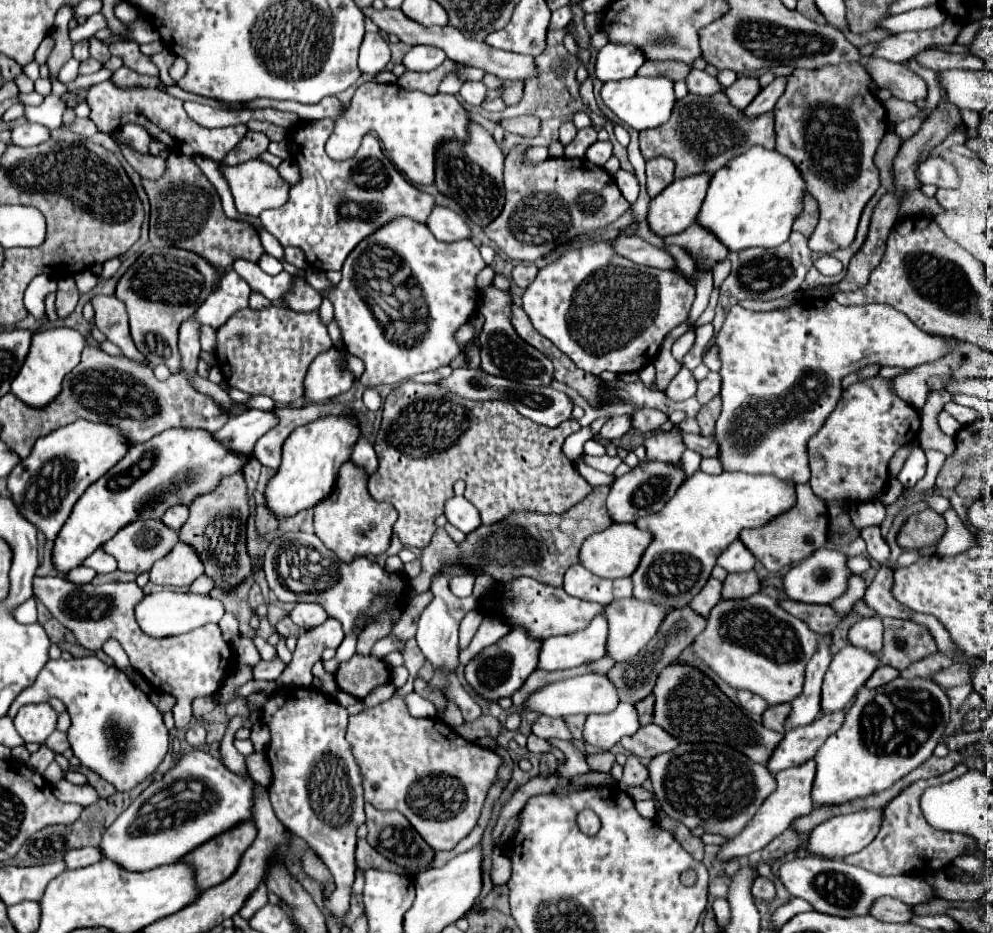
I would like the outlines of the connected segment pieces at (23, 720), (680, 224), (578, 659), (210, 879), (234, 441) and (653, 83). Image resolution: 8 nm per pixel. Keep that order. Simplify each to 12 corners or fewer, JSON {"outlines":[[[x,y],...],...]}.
{"outlines":[[[49,703],[25,705],[15,729],[25,743],[45,743],[57,713]],[[711,175],[675,179],[647,213],[675,235],[697,221]],[[607,621],[545,639],[537,667],[557,671],[605,655]],[[247,821],[191,851],[201,891],[229,879],[257,827]],[[273,411],[231,417],[215,437],[231,451],[253,445],[279,423]],[[667,77],[607,81],[601,97],[629,127],[669,121]]]}

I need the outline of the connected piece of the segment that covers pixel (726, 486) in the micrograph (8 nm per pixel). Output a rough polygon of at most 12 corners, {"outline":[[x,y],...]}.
{"outline":[[697,471],[659,513],[631,575],[675,609],[741,529],[795,505],[793,481]]}

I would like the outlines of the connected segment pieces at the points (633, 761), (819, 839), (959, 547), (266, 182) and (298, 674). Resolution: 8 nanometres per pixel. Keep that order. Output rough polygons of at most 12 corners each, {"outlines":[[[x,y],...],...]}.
{"outlines":[[[629,755],[619,787],[641,787],[647,779],[647,767]],[[883,807],[823,821],[807,851],[847,857],[875,839]],[[945,511],[947,533],[937,547],[939,555],[959,555],[977,545],[977,535]],[[261,159],[221,167],[241,215],[289,199],[289,183]],[[337,619],[303,633],[279,687],[311,687],[311,667],[345,633]]]}

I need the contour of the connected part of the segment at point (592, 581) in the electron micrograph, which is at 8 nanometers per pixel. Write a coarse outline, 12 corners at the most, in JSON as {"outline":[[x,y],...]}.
{"outline":[[583,565],[565,573],[563,589],[577,599],[607,605],[613,581],[589,573]]}

